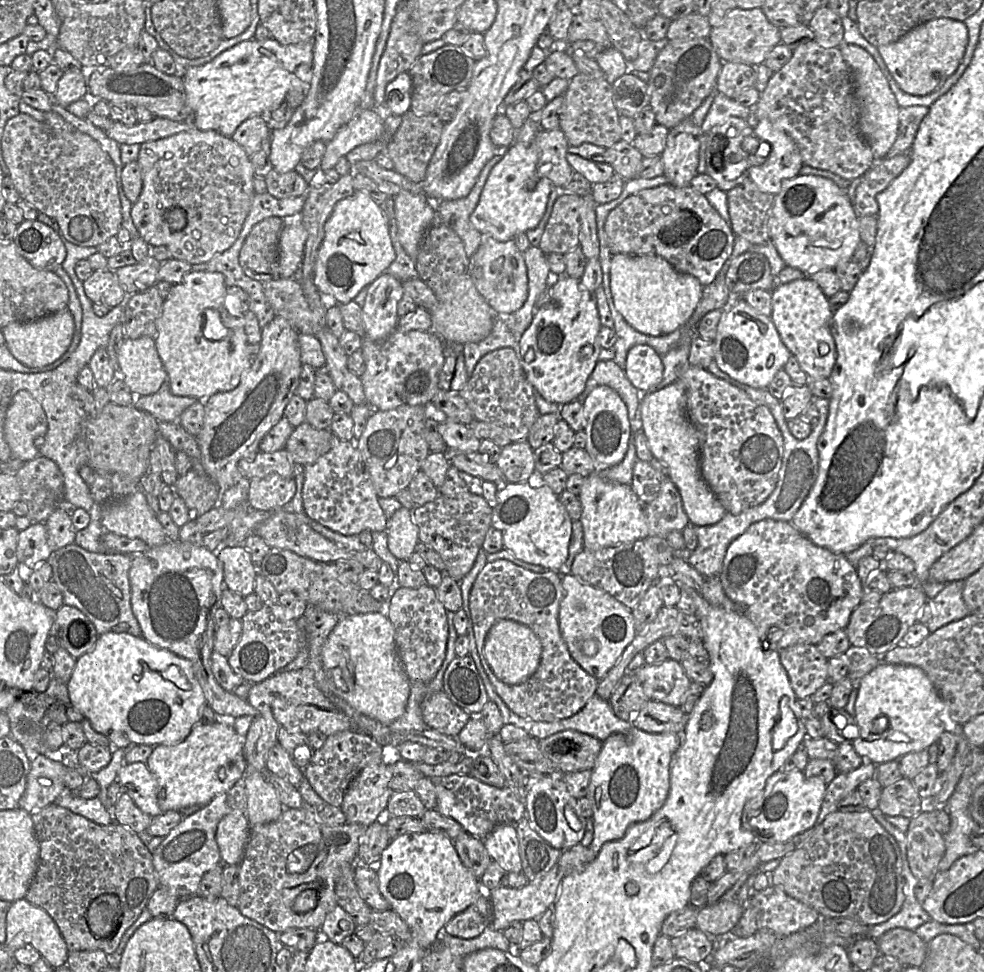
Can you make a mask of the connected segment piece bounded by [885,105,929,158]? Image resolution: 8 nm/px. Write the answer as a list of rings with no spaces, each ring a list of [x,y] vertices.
[[[922,105],[900,107],[898,134],[885,158],[892,158],[910,151],[920,124],[929,112],[929,108]]]

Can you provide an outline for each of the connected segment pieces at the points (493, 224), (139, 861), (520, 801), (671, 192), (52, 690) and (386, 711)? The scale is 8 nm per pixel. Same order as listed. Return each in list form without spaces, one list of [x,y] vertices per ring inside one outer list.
[[[515,141],[492,168],[470,217],[472,225],[484,237],[506,242],[538,225],[554,187],[550,179],[538,175],[538,159],[539,152],[535,142]]]
[[[54,803],[31,814],[39,843],[39,863],[25,895],[30,903],[43,908],[57,924],[71,951],[102,950],[115,953],[127,929],[138,919],[160,886],[152,853],[138,833],[116,823],[96,824]]]
[[[451,774],[443,778],[432,778],[431,780],[435,784],[437,794],[437,806],[435,809],[442,815],[458,822],[463,830],[472,836],[483,839],[496,827],[500,825],[516,826],[522,818],[526,817],[526,806],[522,791],[513,791],[508,786],[497,788],[485,784],[470,775]]]
[[[669,183],[643,189],[627,197],[608,214],[604,228],[611,254],[660,256],[677,271],[696,277],[703,287],[716,279],[732,253],[736,238],[731,227],[712,207],[705,195],[692,186],[679,188]]]
[[[51,676],[46,690],[37,692],[31,689],[5,710],[9,719],[9,735],[22,746],[30,760],[38,755],[45,756],[41,719],[55,702],[62,703],[66,708],[70,705],[67,683]]]
[[[386,614],[341,616],[322,650],[323,668],[332,691],[357,712],[389,726],[406,711],[410,678],[399,656],[395,629]]]

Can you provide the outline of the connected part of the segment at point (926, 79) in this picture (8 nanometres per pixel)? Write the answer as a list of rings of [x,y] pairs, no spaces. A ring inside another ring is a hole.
[[[936,18],[922,23],[896,42],[877,47],[886,67],[904,92],[923,96],[932,93],[957,70],[968,44],[964,22]]]

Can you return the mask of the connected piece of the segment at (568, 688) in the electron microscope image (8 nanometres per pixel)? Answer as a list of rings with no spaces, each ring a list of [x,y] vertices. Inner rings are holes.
[[[499,559],[487,562],[472,586],[469,607],[476,647],[482,667],[495,692],[504,704],[523,719],[554,722],[579,712],[596,695],[599,680],[588,674],[570,655],[559,628],[559,606],[563,597],[561,577],[557,572],[536,573]],[[500,619],[528,626],[540,639],[542,654],[535,673],[524,683],[509,685],[493,672],[485,657],[488,631]]]

